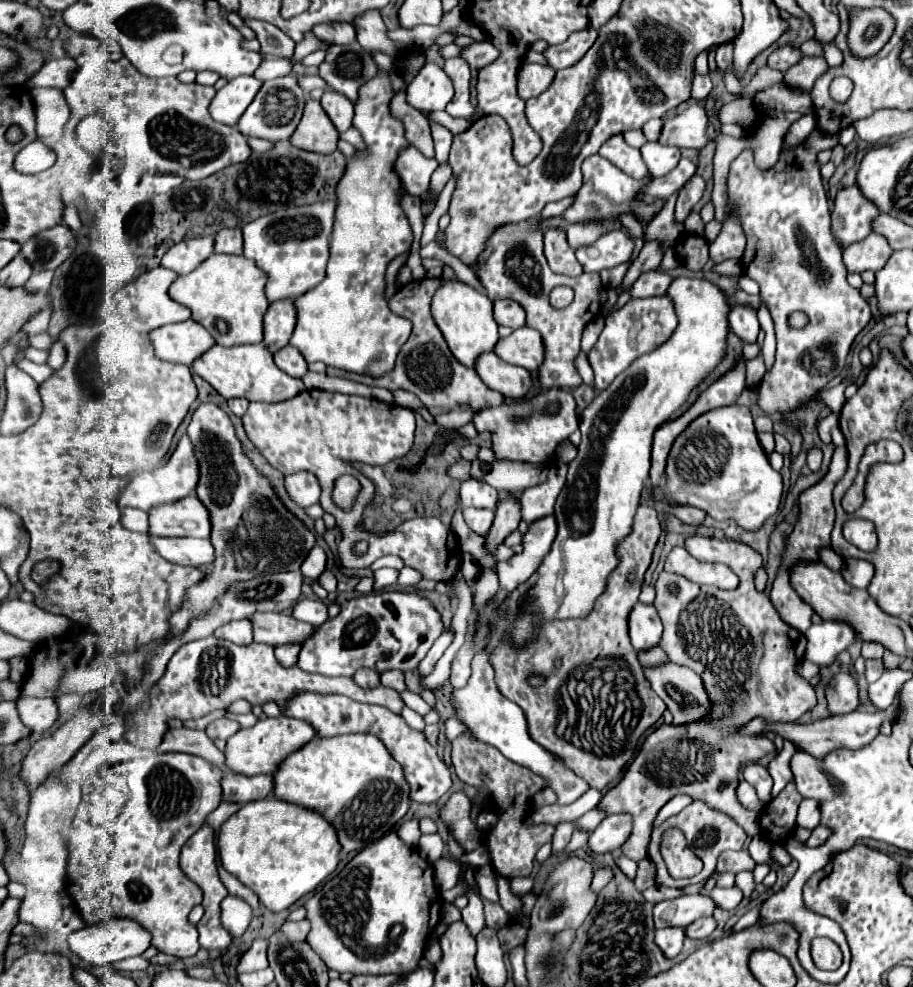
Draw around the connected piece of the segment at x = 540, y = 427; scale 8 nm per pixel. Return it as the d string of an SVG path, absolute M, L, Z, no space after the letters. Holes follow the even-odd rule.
M550 389L546 393L540 393L538 397L514 403L514 405L500 405L492 409L480 411L472 417L474 427L484 427L492 433L492 449L502 459L516 459L516 461L530 461L530 463L542 463L548 465L554 461L554 451L558 443L566 441L570 433L578 429L578 415L576 415L576 403L570 393L562 389ZM550 405L558 405L560 409L556 415L548 413Z

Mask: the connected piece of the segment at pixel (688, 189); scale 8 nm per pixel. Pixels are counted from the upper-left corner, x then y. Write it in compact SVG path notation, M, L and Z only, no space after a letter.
M694 175L694 179L690 179L690 183L684 185L684 189L680 191L680 197L676 201L676 211L674 211L674 221L676 223L686 221L692 207L702 199L704 189L706 189L706 181L700 175Z

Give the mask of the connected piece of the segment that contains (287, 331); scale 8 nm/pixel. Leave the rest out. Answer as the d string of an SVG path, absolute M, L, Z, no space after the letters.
M292 299L270 303L264 315L264 345L270 353L280 351L288 345L296 327L296 307Z

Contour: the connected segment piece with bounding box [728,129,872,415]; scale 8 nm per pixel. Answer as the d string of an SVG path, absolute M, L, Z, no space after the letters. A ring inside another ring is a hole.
M810 133L804 145L782 147L780 159L772 169L758 169L754 165L752 151L740 153L728 175L728 195L730 205L736 211L736 217L742 223L742 231L748 239L746 253L742 257L744 273L758 281L760 297L766 301L774 327L776 327L776 361L772 369L768 369L758 387L758 407L772 413L792 413L802 405L810 403L810 395L816 395L822 387L826 387L834 377L844 373L846 355L854 341L854 337L868 325L872 319L872 311L868 303L862 299L860 291L850 287L846 281L846 267L842 261L842 247L832 239L830 229L830 205L820 177L820 165L816 161L816 153L822 149L832 149L838 145L838 139L824 139L816 133ZM792 311L804 311L810 323L804 329L788 327L788 315Z

